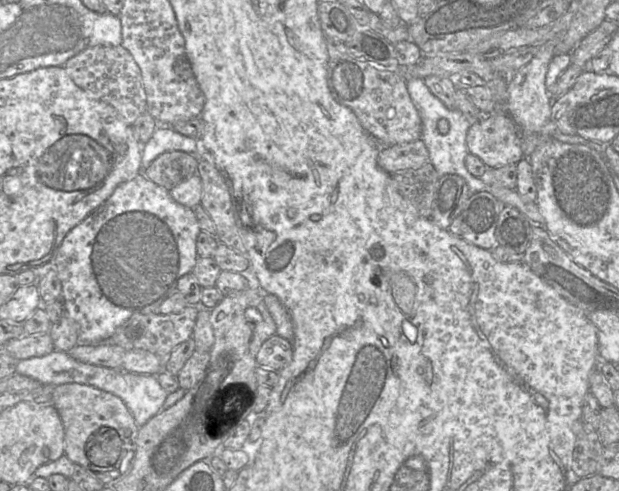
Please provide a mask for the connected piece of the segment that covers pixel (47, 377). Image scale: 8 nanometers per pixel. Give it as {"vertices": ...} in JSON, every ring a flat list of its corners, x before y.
{"vertices":[[56,351,40,357,18,360,16,373,30,377,40,384,57,386,66,383,90,385,118,396,131,412,138,427,160,412,168,392,162,388,156,375,119,371,109,367,80,362,66,352]]}

